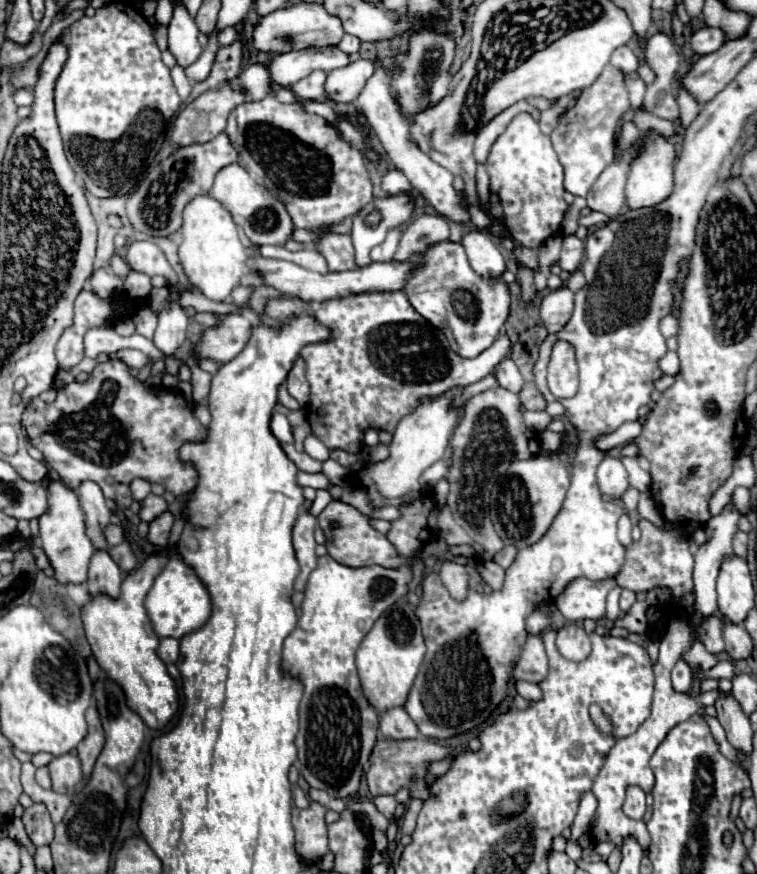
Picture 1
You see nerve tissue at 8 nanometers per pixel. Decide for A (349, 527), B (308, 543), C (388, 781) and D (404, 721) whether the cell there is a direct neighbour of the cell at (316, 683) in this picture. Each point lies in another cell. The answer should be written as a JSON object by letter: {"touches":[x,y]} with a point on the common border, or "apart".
{"A":{"touches":[365,565]},"B":{"touches":[310,574]},"C":{"touches":[372,750]},"D":{"touches":[379,725]}}

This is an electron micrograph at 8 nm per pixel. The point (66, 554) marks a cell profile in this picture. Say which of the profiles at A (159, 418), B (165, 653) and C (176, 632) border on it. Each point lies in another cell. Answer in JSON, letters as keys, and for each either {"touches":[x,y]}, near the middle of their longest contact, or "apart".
{"A":{"touches":[67,485]},"B":"apart","C":"apart"}

